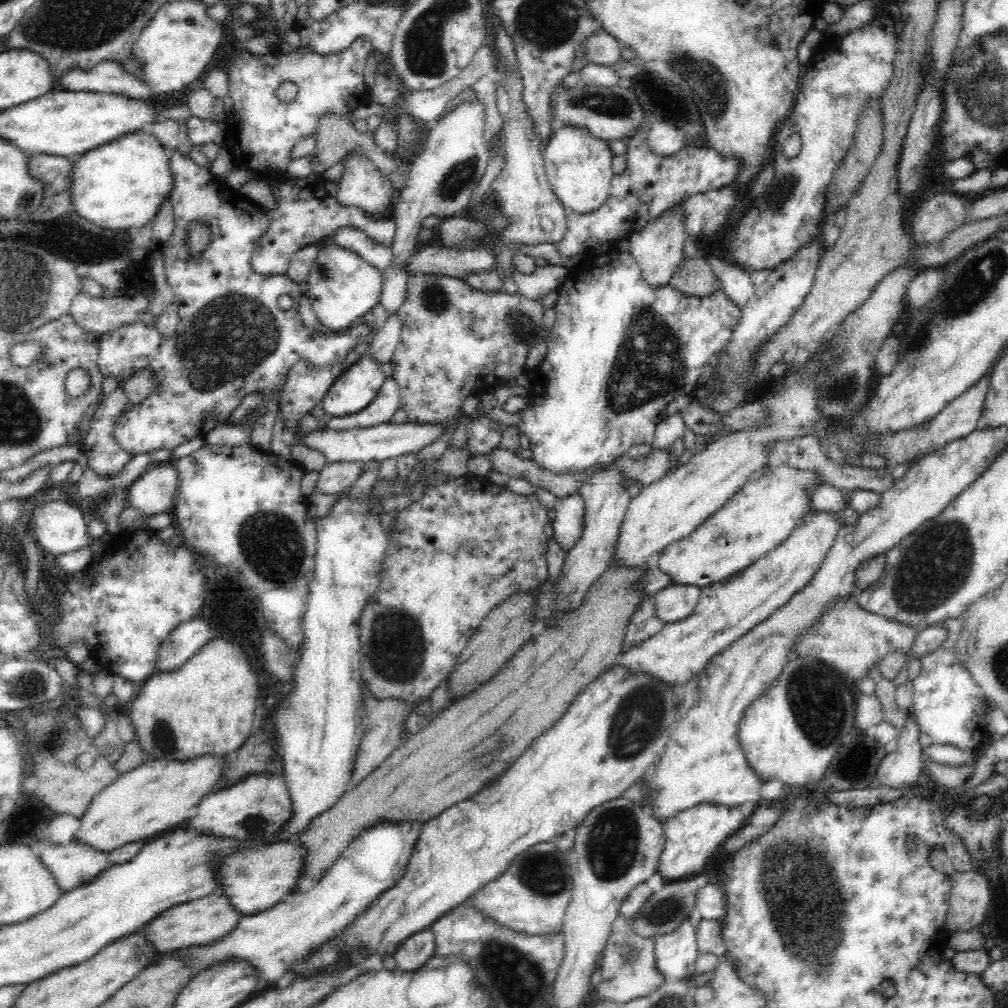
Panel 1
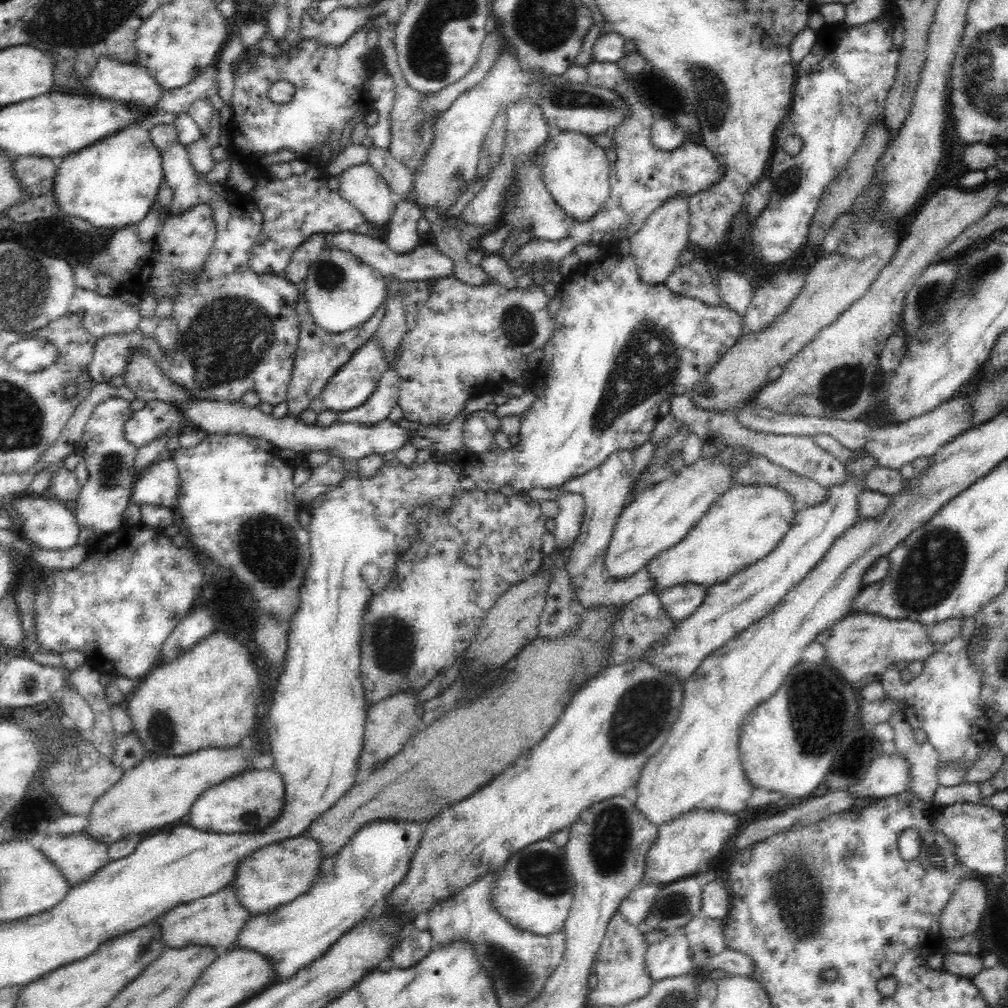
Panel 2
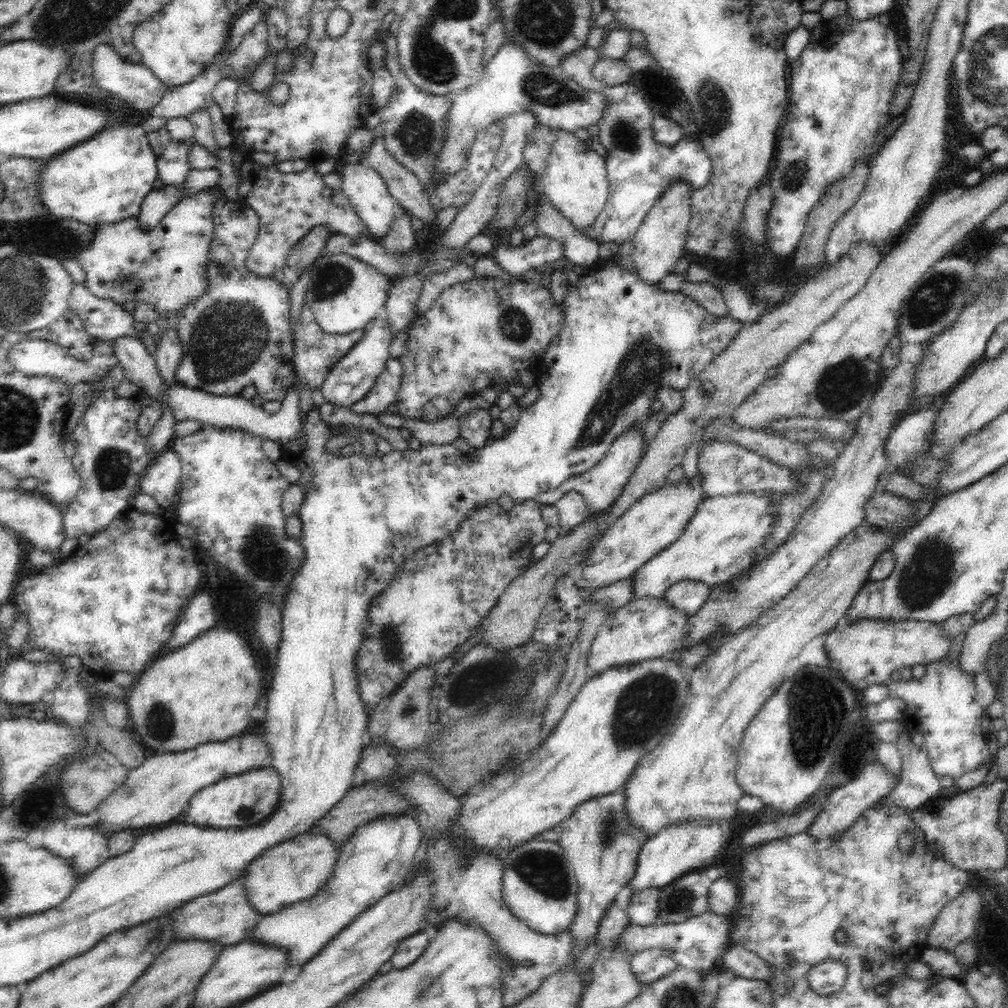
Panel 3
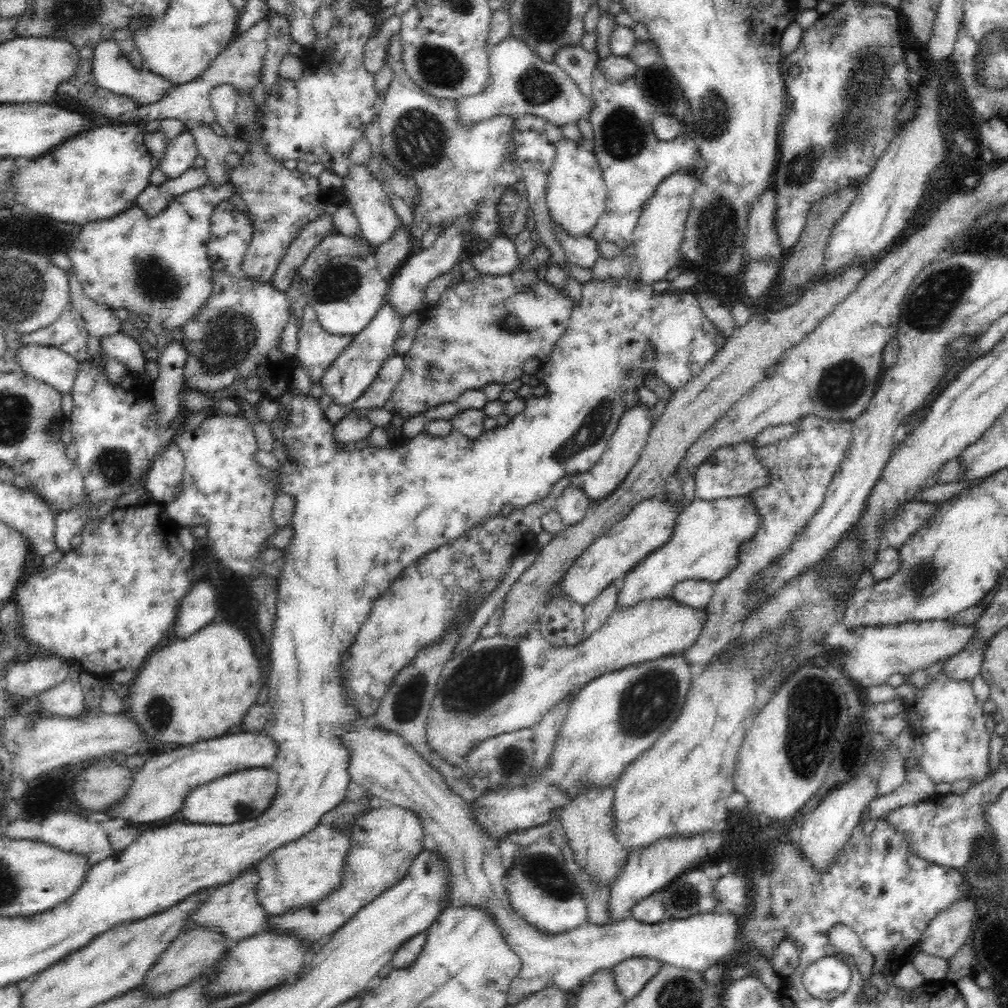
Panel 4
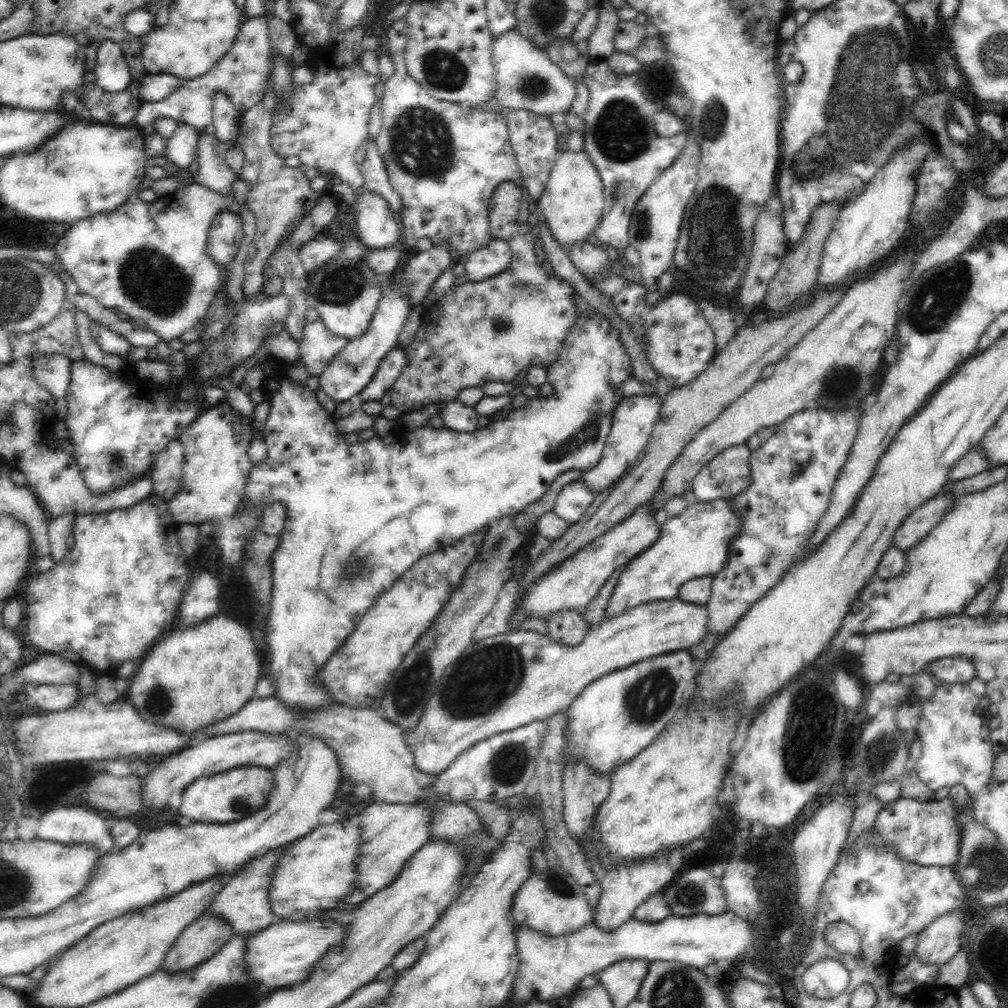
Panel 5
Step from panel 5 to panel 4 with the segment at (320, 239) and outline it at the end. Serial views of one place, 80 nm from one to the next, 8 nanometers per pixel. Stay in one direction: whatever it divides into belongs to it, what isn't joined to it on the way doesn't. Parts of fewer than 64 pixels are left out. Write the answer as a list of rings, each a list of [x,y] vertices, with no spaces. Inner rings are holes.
[[[333,233],[323,237],[310,250],[310,254],[307,254],[306,260],[299,266],[299,273],[301,274],[301,278],[307,282],[330,259],[337,256],[351,255],[352,257],[371,260],[374,252],[376,252],[376,247],[361,239],[360,236],[348,237],[339,233]]]

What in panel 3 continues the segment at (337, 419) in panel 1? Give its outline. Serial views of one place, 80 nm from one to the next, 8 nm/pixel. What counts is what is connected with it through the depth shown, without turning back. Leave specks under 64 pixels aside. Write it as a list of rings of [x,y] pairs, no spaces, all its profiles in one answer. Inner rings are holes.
[[[391,356],[386,361],[382,374],[376,378],[374,386],[362,400],[350,406],[351,411],[356,414],[364,414],[365,411],[373,415],[385,412],[386,408],[396,400],[396,392],[400,388],[403,372],[402,361]]]

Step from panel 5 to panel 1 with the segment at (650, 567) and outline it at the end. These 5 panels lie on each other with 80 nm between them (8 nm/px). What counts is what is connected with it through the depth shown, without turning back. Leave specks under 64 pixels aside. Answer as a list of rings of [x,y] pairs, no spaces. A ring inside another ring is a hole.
[[[784,464],[771,467],[764,474],[756,475],[743,484],[742,488],[738,488],[738,492],[734,492],[714,514],[707,516],[690,536],[669,544],[661,552],[658,569],[663,574],[671,576],[671,584],[693,585],[700,588],[742,573],[761,556],[773,551],[786,540],[786,536],[790,536],[790,532],[794,530],[794,524],[800,524],[808,512],[815,510],[812,505],[808,505],[810,501],[806,492],[810,492],[816,484],[820,484],[820,481],[814,471],[802,471]]]

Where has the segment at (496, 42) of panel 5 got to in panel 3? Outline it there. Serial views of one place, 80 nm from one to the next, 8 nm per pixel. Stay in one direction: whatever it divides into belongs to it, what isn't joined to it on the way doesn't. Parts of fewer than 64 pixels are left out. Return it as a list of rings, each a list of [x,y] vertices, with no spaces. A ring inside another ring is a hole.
[[[512,41],[502,44],[492,60],[485,64],[482,82],[466,92],[451,94],[449,98],[452,108],[446,126],[448,135],[436,164],[437,180],[444,180],[444,172],[450,176],[460,171],[467,164],[467,149],[473,144],[474,136],[504,116],[530,112],[538,123],[552,130],[572,133],[577,128],[592,126],[595,129],[607,105],[602,94],[579,86],[569,79],[560,65],[545,66],[534,62],[522,46]]]

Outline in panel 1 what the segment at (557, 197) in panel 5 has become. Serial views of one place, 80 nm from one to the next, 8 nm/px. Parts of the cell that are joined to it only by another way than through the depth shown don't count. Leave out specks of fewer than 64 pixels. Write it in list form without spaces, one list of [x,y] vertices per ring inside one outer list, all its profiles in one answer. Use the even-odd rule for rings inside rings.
[[[555,126],[545,143],[543,160],[546,178],[562,206],[583,215],[604,204],[614,176],[611,166],[613,155],[606,141],[590,135],[586,128]]]

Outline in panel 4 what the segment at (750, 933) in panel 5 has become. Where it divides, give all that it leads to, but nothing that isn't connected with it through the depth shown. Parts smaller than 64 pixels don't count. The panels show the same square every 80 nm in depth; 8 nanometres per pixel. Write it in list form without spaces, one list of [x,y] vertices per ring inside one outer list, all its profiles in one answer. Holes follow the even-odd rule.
[[[356,714],[356,716],[352,716],[346,722],[344,730],[338,734],[338,739],[348,749],[346,771],[348,771],[348,778],[352,782],[366,789],[365,794],[372,797],[378,804],[394,804],[402,808],[409,808],[419,816],[423,826],[423,849],[439,854],[449,864],[451,887],[447,892],[446,906],[448,904],[485,906],[495,916],[495,920],[505,934],[505,939],[521,960],[518,974],[510,981],[507,994],[508,1005],[518,1004],[534,993],[554,985],[562,991],[572,992],[581,985],[582,979],[586,976],[610,969],[615,964],[629,958],[656,959],[663,963],[702,973],[712,964],[716,964],[724,958],[730,958],[730,956],[738,954],[740,950],[746,949],[741,939],[742,917],[728,911],[698,913],[686,918],[666,917],[656,924],[646,924],[632,916],[626,916],[622,920],[604,924],[604,926],[586,922],[574,930],[560,934],[537,931],[526,919],[516,914],[510,904],[507,889],[504,889],[504,884],[500,881],[504,876],[504,864],[497,842],[490,837],[479,822],[475,821],[471,805],[447,785],[444,777],[429,762],[426,762],[421,754],[418,754],[397,732],[379,726],[372,715]]]

